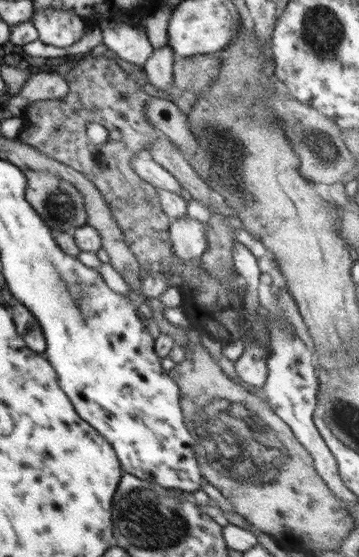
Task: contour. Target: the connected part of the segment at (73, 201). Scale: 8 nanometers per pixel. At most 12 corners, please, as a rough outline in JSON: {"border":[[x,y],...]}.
{"border":[[22,169],[25,198],[52,232],[87,223],[83,195],[47,171]]}

